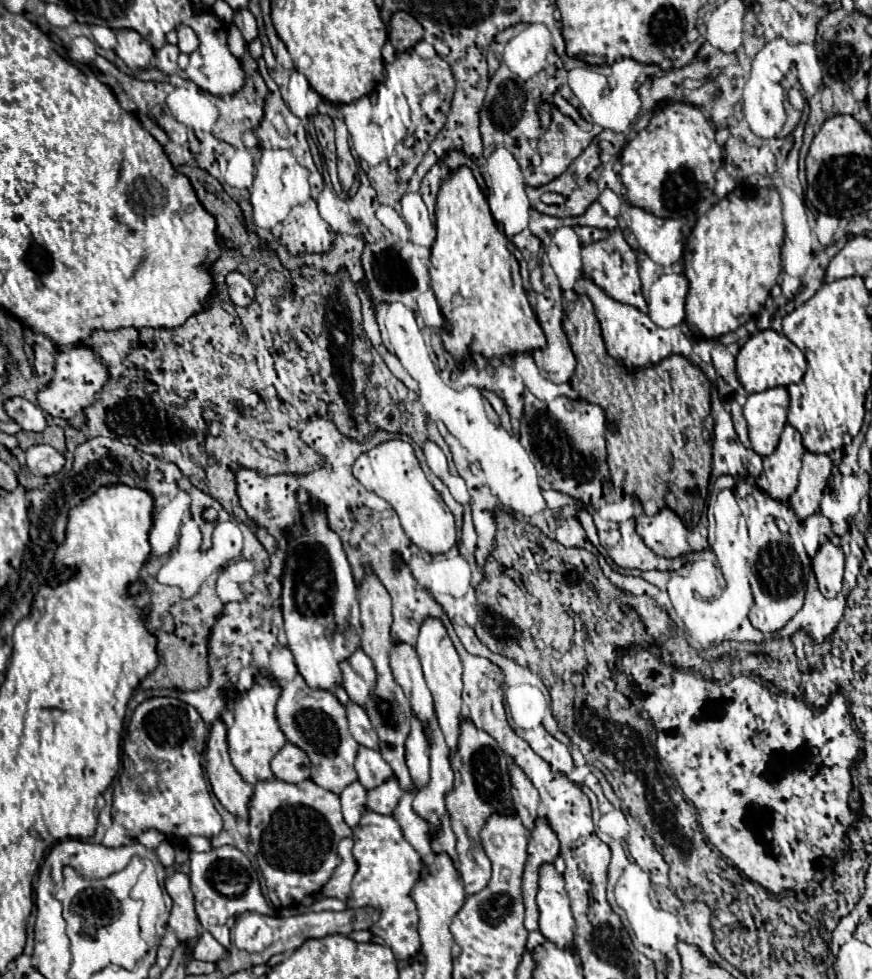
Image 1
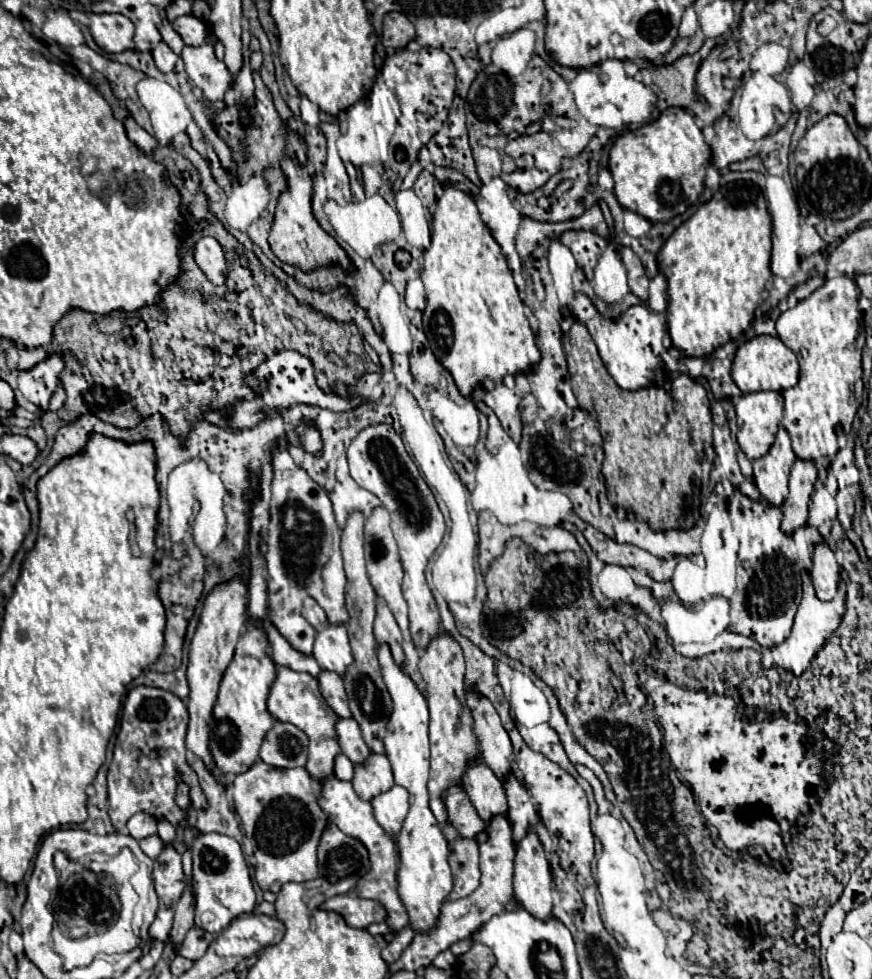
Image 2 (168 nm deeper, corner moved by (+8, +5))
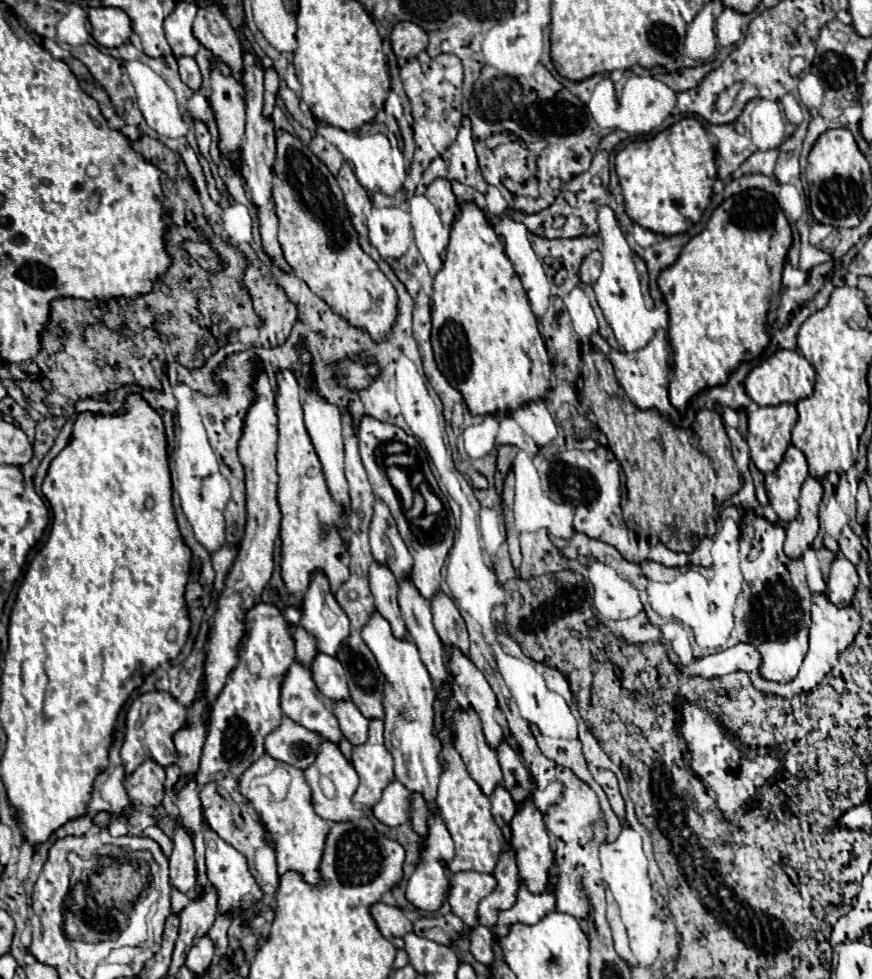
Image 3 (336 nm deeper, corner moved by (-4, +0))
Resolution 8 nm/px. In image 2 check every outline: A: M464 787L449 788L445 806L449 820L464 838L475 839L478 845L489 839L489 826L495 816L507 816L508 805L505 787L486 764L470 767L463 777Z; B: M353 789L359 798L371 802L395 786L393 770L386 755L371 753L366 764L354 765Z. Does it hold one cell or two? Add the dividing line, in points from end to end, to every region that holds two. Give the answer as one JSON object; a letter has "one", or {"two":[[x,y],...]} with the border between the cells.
{"A":{"two":[[464,787],[467,798],[485,825],[474,838]]},"B":"one"}

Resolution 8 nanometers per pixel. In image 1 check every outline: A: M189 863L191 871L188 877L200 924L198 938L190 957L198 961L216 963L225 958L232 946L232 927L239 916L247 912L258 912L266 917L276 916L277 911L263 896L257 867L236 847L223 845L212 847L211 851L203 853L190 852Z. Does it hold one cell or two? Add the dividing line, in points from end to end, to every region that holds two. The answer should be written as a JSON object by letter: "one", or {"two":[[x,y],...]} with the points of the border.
{"A":{"two":[[200,929],[208,931],[227,950]]}}

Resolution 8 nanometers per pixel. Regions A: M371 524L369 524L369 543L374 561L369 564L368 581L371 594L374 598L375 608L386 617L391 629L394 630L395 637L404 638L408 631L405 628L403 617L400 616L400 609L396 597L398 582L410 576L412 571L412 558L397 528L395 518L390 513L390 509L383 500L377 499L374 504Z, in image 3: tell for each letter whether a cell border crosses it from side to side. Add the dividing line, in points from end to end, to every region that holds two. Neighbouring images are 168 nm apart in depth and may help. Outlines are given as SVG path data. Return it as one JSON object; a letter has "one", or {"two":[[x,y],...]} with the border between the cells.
{"A":{"two":[[374,561],[377,560],[384,564],[398,581]]}}

